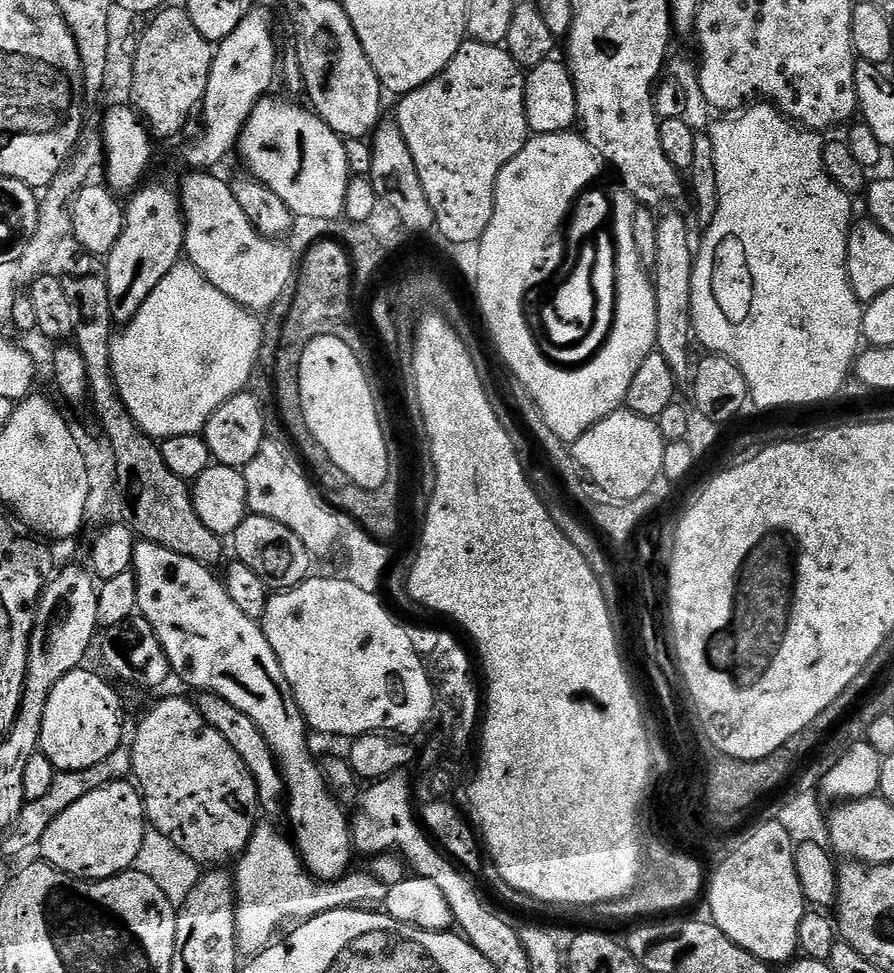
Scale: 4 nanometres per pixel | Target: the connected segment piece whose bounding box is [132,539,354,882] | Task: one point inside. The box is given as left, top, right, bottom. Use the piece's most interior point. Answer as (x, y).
(209, 642)

